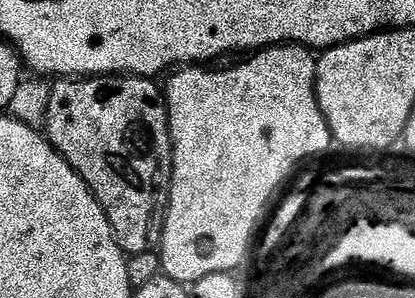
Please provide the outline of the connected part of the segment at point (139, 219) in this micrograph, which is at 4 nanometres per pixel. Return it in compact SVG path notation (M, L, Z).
M109 76L101 80L56 80L51 83L46 137L53 148L67 160L70 168L74 168L78 176L82 176L82 180L98 200L102 212L106 212L106 220L110 220L110 228L114 232L116 243L128 256L150 254L154 248L159 247L160 237L164 235L164 218L168 214L168 191L172 189L172 133L168 127L168 103L161 87L159 90L156 85L155 81L131 76Z

